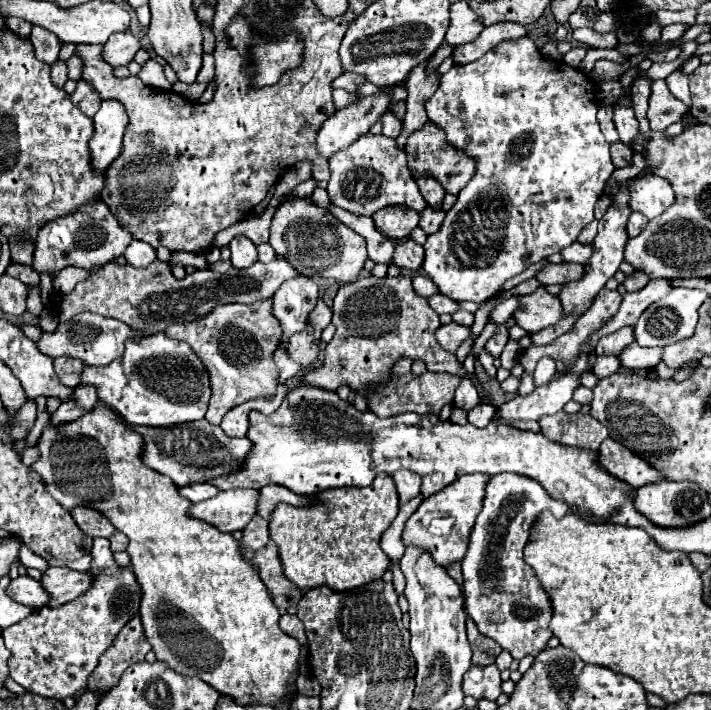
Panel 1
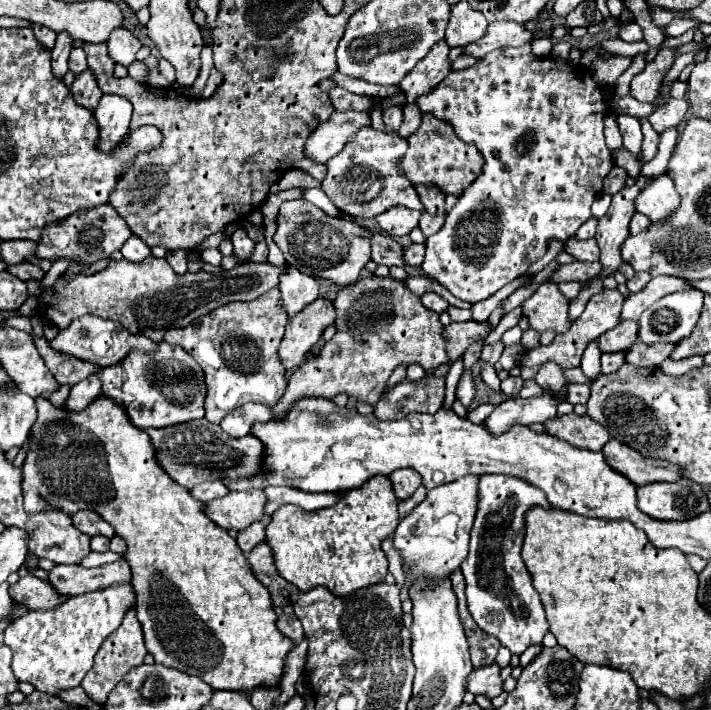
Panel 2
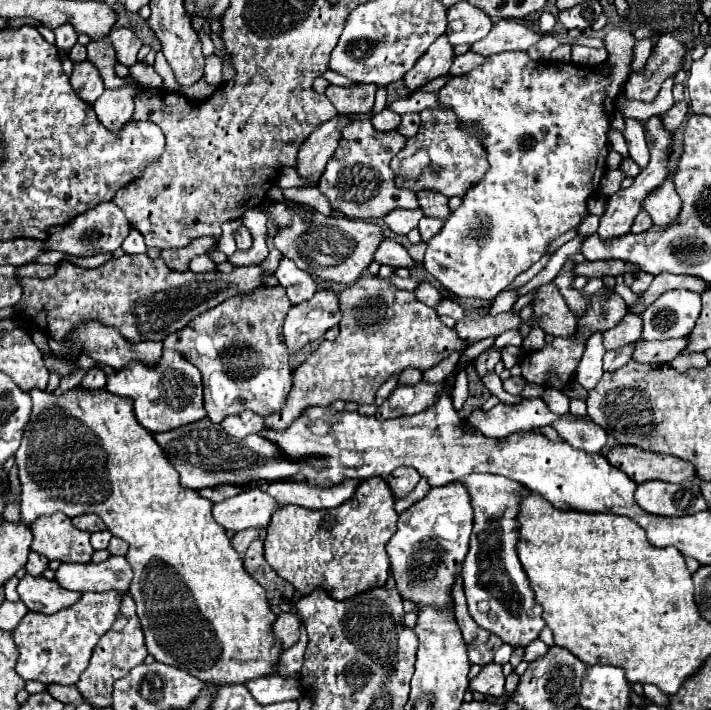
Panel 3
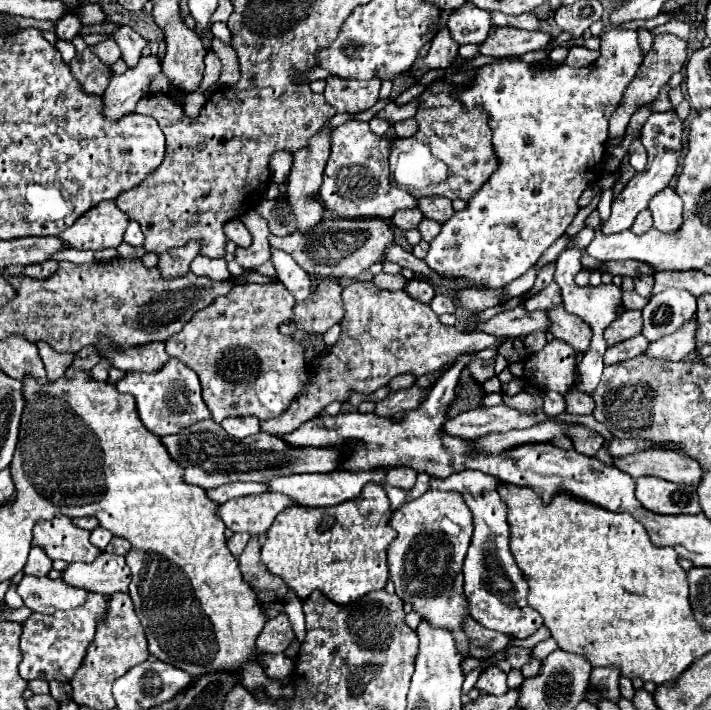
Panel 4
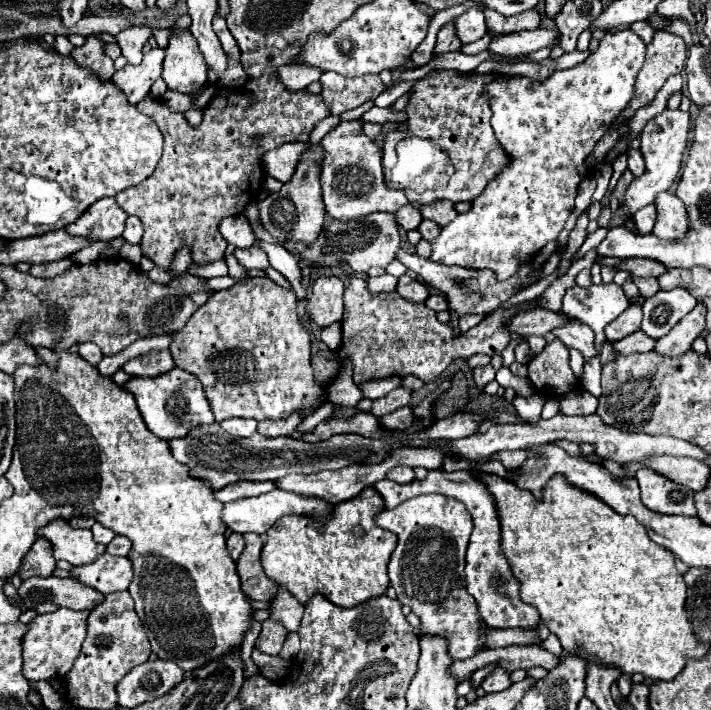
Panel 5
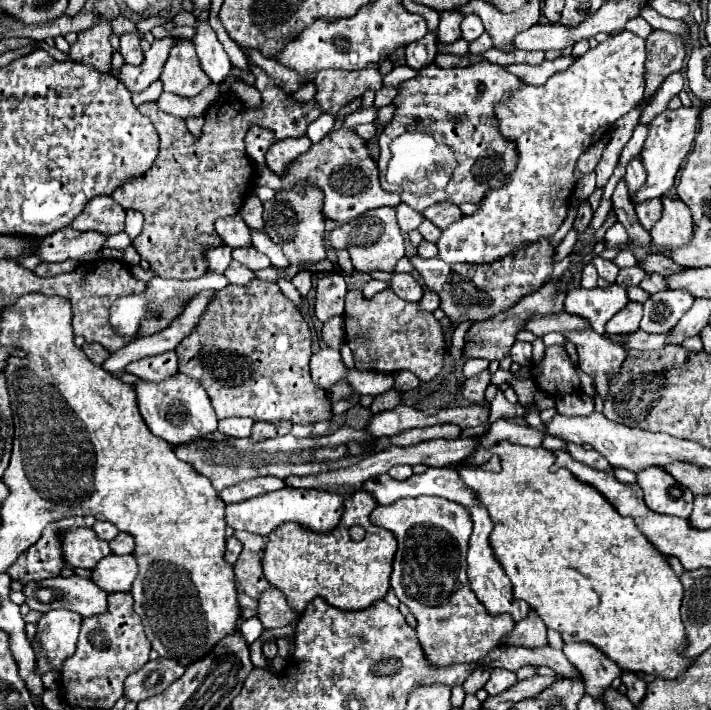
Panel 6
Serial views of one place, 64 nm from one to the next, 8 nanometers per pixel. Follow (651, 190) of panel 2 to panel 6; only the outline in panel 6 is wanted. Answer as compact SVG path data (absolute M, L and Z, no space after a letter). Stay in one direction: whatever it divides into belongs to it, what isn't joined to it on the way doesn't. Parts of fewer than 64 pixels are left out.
M662 198L662 218L650 230L650 236L660 248L684 246L692 240L690 208L678 198Z

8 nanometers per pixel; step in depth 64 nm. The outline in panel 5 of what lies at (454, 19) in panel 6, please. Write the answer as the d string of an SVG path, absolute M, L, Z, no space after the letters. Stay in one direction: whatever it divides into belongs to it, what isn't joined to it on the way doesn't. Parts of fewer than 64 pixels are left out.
M452 22L444 24L442 30L438 32L438 40L436 40L436 46L434 46L434 56L446 54L446 52L456 52L460 48L462 48L462 44L460 44L458 36L454 34L454 24Z

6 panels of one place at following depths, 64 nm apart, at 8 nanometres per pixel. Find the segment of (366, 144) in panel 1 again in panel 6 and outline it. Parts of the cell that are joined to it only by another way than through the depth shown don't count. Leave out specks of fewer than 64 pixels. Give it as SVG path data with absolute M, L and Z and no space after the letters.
M338 128L330 134L326 134L318 144L312 144L310 150L302 156L298 156L290 166L286 176L282 178L284 188L292 188L298 182L316 184L324 194L324 218L330 218L334 222L350 222L352 218L372 210L390 206L396 208L402 200L398 192L386 192L380 186L378 180L378 166L372 158L372 152L368 144L356 134L354 128Z

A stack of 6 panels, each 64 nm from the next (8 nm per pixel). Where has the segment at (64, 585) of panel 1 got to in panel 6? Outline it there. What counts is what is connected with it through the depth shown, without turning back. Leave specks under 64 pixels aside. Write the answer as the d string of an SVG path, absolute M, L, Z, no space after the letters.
M112 554L100 560L100 564L96 564L90 578L100 590L112 594L112 592L128 592L136 574L138 574L138 564L132 554L126 556Z

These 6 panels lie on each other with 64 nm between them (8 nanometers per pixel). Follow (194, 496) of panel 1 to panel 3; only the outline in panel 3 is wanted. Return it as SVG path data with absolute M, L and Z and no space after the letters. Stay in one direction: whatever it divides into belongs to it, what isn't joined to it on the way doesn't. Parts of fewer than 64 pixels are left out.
M220 484L220 486L216 486L216 488L200 488L198 492L200 492L200 496L204 496L204 498L210 500L210 502L222 502L222 500L226 500L226 498L236 496L238 492L244 492L244 490L246 490L246 488L242 488L242 486Z

